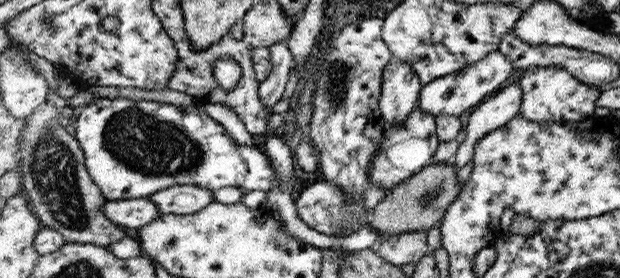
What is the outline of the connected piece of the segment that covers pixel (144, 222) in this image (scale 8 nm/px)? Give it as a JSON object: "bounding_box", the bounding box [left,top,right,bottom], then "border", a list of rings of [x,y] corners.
{"bounding_box":[105,197,160,229],"border":[[[149,197],[108,201],[105,213],[121,227],[141,229],[154,222],[160,215],[160,207]]]}

